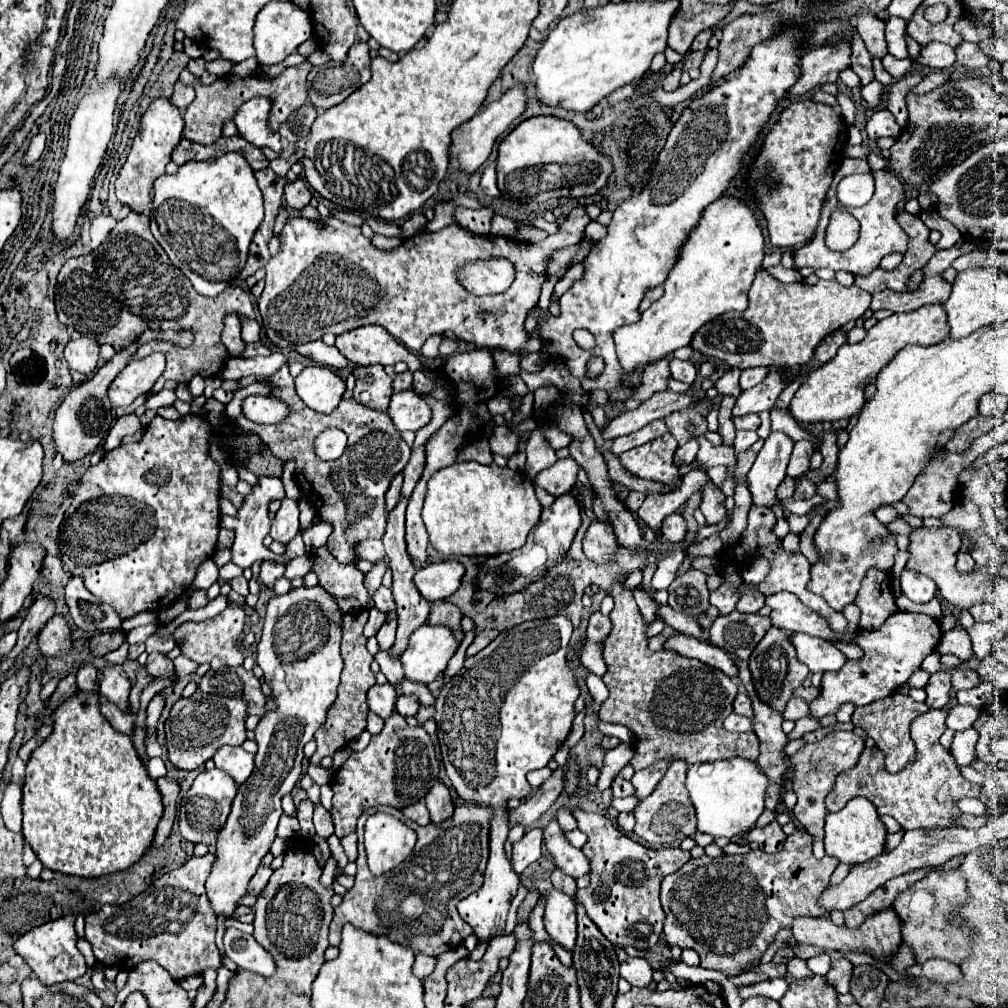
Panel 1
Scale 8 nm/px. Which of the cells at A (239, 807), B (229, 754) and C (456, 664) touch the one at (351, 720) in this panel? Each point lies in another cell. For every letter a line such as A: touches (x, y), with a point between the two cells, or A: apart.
A: touches (339, 680)
B: apart
C: apart

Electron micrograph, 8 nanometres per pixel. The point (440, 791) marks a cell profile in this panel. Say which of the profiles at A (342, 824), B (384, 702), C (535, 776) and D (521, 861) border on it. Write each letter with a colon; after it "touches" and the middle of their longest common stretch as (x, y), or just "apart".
A: touches (430, 789)
B: apart
C: apart
D: apart

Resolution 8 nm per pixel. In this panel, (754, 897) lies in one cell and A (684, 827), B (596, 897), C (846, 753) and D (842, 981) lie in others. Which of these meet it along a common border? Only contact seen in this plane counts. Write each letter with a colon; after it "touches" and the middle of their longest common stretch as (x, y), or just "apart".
A: apart
B: touches (660, 894)
C: touches (808, 833)
D: apart

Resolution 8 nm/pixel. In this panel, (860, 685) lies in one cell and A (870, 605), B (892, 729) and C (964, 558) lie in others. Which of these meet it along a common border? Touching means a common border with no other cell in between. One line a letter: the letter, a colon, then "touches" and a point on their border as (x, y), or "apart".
A: touches (881, 624)
B: touches (875, 700)
C: apart

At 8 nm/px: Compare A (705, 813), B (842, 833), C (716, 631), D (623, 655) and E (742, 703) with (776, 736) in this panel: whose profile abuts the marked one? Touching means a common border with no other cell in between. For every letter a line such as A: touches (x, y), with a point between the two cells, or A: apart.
A: touches (768, 781)
B: apart
C: touches (739, 658)
D: touches (759, 742)
E: touches (751, 704)

